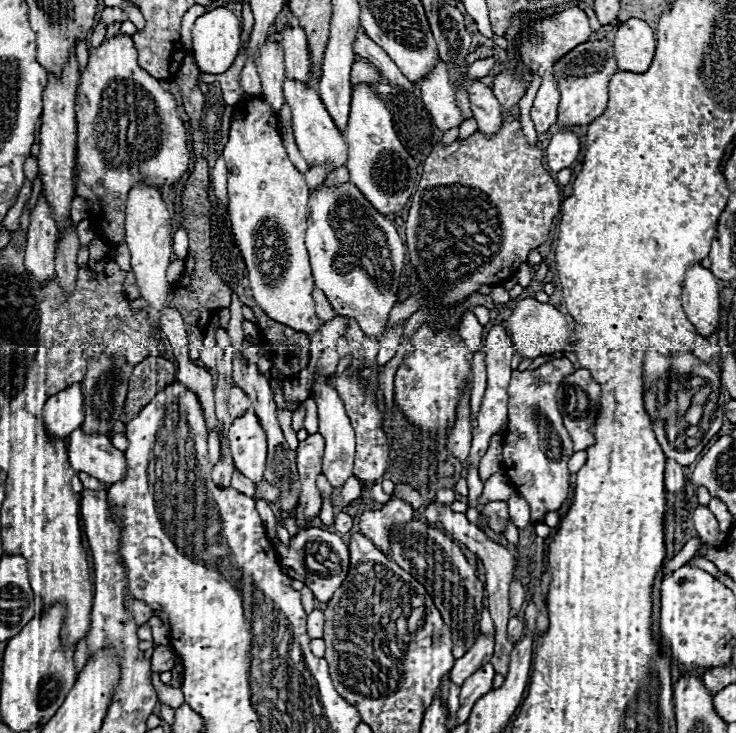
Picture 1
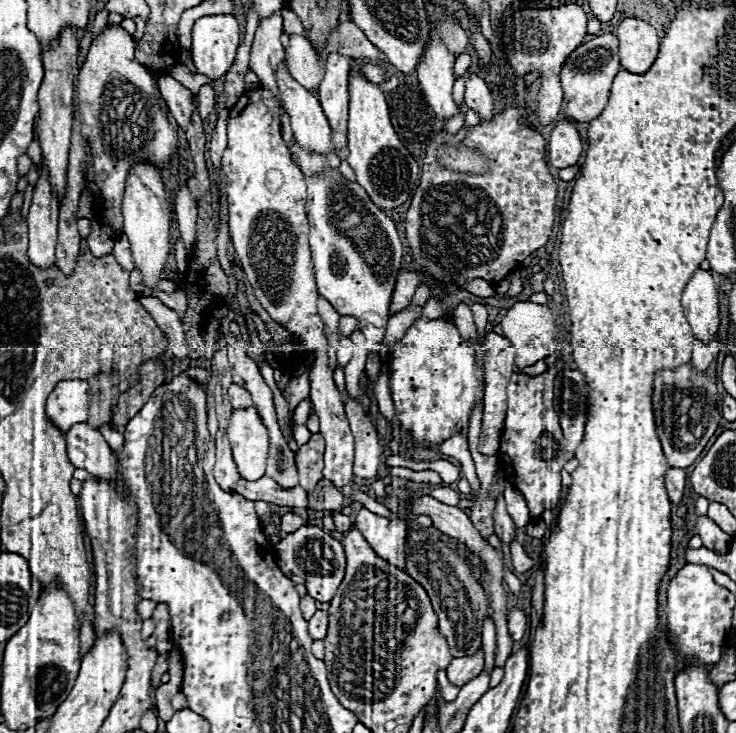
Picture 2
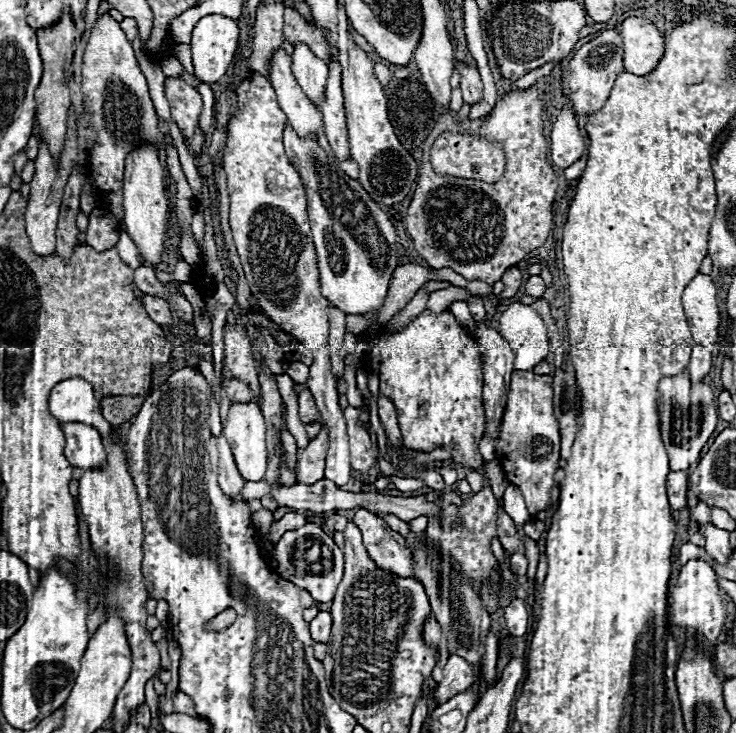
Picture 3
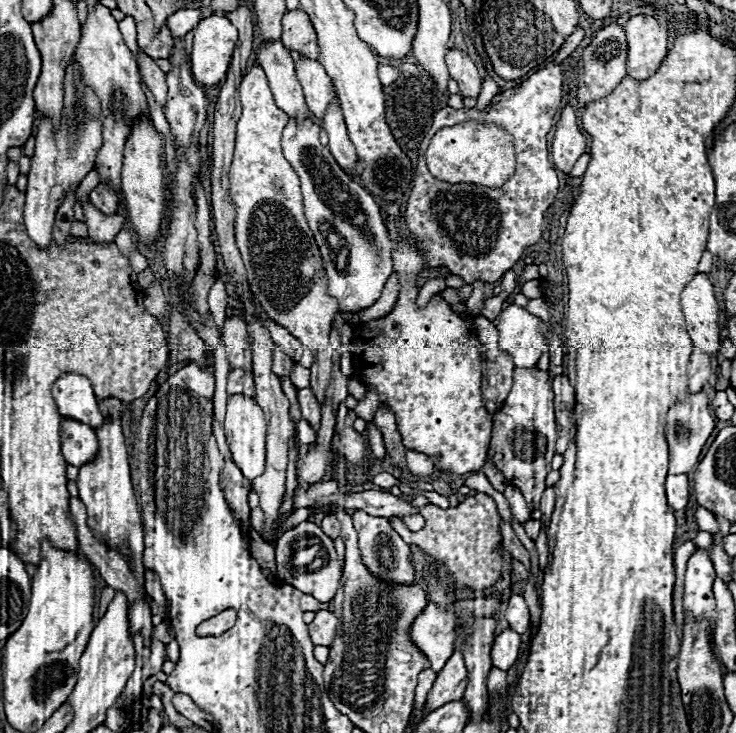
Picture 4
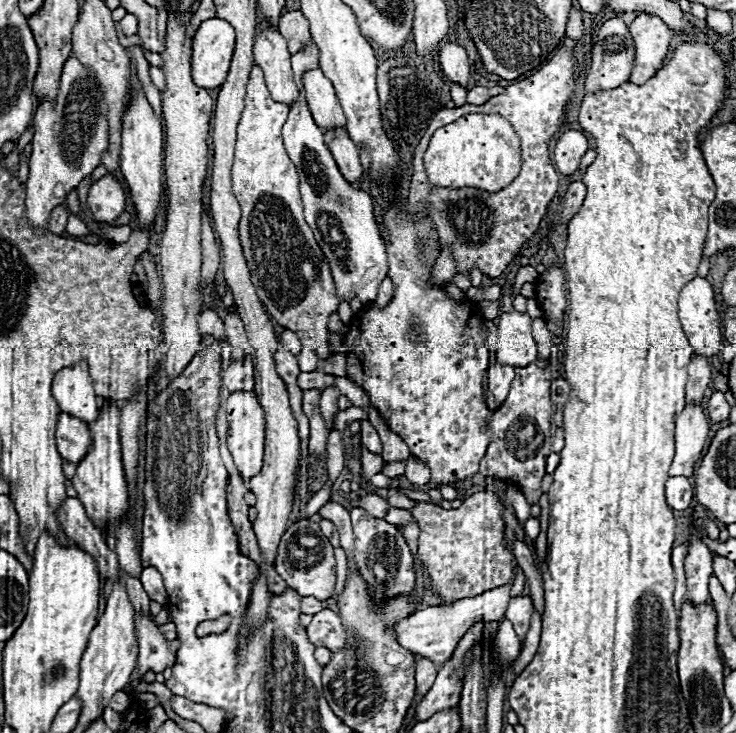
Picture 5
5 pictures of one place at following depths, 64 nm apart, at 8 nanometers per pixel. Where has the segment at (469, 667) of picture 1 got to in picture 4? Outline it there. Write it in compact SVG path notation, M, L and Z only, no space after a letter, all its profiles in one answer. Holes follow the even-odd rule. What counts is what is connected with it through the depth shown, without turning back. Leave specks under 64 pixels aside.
M454 651L442 672L438 674L432 690L428 692L428 710L440 708L450 700L460 700L468 684L468 670L461 652Z

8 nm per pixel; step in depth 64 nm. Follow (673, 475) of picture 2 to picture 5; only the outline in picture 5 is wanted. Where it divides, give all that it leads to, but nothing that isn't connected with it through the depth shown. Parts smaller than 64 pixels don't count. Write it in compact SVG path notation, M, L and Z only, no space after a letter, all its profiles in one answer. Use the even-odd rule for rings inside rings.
M672 476L666 480L666 500L674 510L686 510L692 502L694 490L686 476Z

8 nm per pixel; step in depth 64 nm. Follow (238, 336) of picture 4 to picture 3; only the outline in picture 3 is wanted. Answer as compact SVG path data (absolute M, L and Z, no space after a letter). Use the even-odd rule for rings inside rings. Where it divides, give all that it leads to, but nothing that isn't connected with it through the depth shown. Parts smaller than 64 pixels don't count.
M226 326L224 330L224 346L226 346L226 362L228 368L232 372L232 376L236 376L238 380L246 382L252 392L254 398L252 402L260 406L260 384L258 384L258 370L250 352L250 340L246 334L244 326Z

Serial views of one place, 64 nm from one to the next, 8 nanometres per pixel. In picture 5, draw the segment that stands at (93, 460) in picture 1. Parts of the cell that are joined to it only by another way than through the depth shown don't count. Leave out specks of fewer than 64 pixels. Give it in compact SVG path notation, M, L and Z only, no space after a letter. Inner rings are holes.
M60 412L56 426L56 444L64 460L78 464L92 448L92 434L86 422Z

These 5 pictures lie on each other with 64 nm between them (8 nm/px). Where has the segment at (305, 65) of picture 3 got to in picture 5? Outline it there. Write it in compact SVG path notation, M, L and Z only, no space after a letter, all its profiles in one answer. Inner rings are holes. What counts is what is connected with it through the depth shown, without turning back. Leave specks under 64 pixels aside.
M320 68L306 70L302 76L302 82L304 82L304 90L306 90L308 108L316 120L316 124L322 130L328 130L332 126L344 126L346 118L338 104L332 82L324 76L324 72Z

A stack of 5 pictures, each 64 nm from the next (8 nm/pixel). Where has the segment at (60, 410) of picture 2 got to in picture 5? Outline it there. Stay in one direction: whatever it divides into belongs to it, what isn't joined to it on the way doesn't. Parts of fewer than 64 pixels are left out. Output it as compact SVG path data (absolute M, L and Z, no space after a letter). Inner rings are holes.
M84 362L72 368L62 368L52 382L52 394L62 412L68 412L84 422L98 420L98 398L92 388L92 378Z

